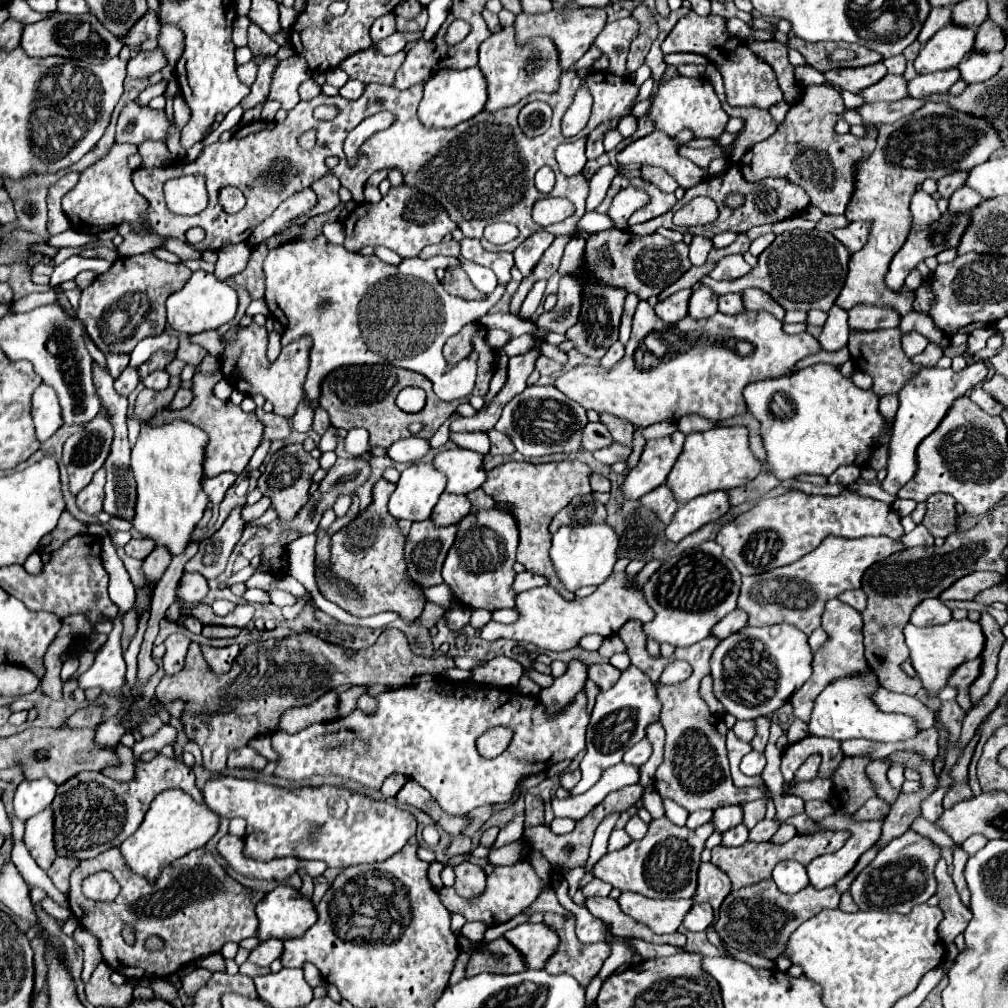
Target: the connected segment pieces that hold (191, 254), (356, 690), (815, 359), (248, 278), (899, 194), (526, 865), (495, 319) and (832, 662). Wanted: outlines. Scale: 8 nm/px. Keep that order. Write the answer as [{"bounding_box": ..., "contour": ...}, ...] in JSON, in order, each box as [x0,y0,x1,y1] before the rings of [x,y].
[{"bounding_box":[165,240,201,262],"contour":[[[169,240],[169,242],[165,244],[165,248],[167,248],[169,252],[173,252],[173,254],[177,254],[183,262],[185,262],[185,260],[199,260],[199,258],[201,258],[201,252],[199,252],[199,250],[195,250],[193,246],[189,246],[187,242]]]},{"bounding_box":[339,686,369,716],"contour":[[[351,686],[347,692],[339,694],[339,712],[341,716],[351,714],[357,708],[357,700],[361,694],[365,694],[369,690],[369,686]]]},{"bounding_box":[795,348,849,371],"contour":[[[843,348],[843,350],[839,350],[839,352],[825,352],[825,350],[821,350],[816,354],[810,355],[799,361],[795,366],[795,370],[799,371],[816,363],[827,363],[833,364],[833,366],[841,366],[843,360],[847,360],[847,358],[849,358],[849,350],[847,350],[847,348]]]},{"bounding_box":[233,242,269,300],"contour":[[[263,242],[252,248],[247,268],[233,276],[233,280],[243,286],[253,300],[264,297],[265,283],[262,264],[267,250],[269,250],[269,242]]]},{"bounding_box":[837,102,1003,316],"contour":[[[929,102],[919,112],[911,114],[911,116],[905,116],[905,118],[893,122],[893,124],[881,124],[881,134],[877,136],[877,148],[873,150],[873,154],[865,162],[859,162],[859,166],[857,166],[855,194],[853,194],[851,204],[847,206],[847,212],[845,212],[845,216],[849,220],[871,220],[873,226],[871,226],[869,242],[865,244],[865,248],[851,256],[849,274],[847,274],[847,280],[845,280],[845,288],[841,290],[841,296],[837,298],[837,306],[845,308],[845,310],[851,310],[855,304],[865,302],[865,304],[893,306],[901,316],[911,312],[915,292],[911,288],[907,288],[905,284],[903,284],[901,290],[887,288],[885,272],[889,270],[889,262],[891,262],[893,254],[897,252],[897,248],[901,248],[907,240],[909,224],[911,224],[909,200],[911,200],[913,192],[927,178],[939,180],[943,174],[951,174],[955,170],[973,170],[975,166],[989,160],[989,156],[1001,146],[1003,146],[1003,142],[999,138],[999,132],[987,120],[955,112],[947,104],[937,104],[937,102]]]},{"bounding_box":[439,858,549,926],"contour":[[[521,858],[519,862],[515,862],[513,866],[499,866],[495,868],[491,874],[487,874],[487,886],[485,886],[485,892],[481,892],[481,896],[473,898],[473,900],[465,900],[465,898],[459,898],[455,893],[453,887],[441,888],[439,890],[439,896],[441,896],[441,902],[447,910],[451,912],[459,912],[463,914],[467,920],[479,920],[479,922],[485,922],[487,926],[497,926],[497,924],[503,924],[507,920],[511,920],[513,916],[517,916],[523,908],[527,908],[529,904],[533,904],[537,900],[537,896],[543,892],[545,886],[549,886],[549,882],[541,880],[531,862],[525,858]]]},{"bounding_box":[479,312,535,336],"contour":[[[489,312],[485,314],[479,322],[485,322],[485,326],[489,328],[503,328],[503,330],[509,330],[515,336],[521,336],[525,332],[533,332],[535,326],[533,326],[533,320],[531,322],[521,322],[517,316],[513,314],[505,314],[505,312]]]},{"bounding_box":[789,598,867,722],"contour":[[[837,598],[829,600],[825,604],[821,628],[827,632],[829,640],[823,644],[823,648],[813,658],[813,674],[811,674],[811,678],[799,688],[799,692],[793,692],[793,696],[789,698],[789,702],[793,704],[795,718],[799,718],[803,722],[809,722],[815,698],[825,690],[827,684],[831,684],[837,678],[861,676],[861,674],[867,672],[867,662],[865,662],[865,656],[863,656],[863,632],[861,632],[863,620],[861,620],[861,614],[855,608],[851,608],[849,604],[839,602]]]}]

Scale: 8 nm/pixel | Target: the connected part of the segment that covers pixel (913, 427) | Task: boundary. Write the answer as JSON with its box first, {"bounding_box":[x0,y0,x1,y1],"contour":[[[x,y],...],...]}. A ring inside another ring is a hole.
{"bounding_box":[881,362,987,494],"contour":[[[983,362],[971,364],[961,372],[953,372],[951,368],[941,370],[941,368],[925,368],[921,370],[913,380],[909,380],[905,384],[905,388],[899,392],[899,410],[893,422],[893,438],[891,438],[891,454],[889,454],[889,466],[887,466],[887,478],[881,482],[881,488],[897,494],[899,488],[903,486],[903,482],[907,482],[907,478],[911,478],[917,470],[917,446],[921,444],[923,438],[927,438],[945,418],[945,414],[949,412],[951,404],[955,398],[965,396],[967,390],[971,390],[973,386],[981,384],[987,376],[987,366]]]}

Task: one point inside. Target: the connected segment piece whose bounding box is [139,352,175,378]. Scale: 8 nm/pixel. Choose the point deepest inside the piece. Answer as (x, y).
(159, 360)

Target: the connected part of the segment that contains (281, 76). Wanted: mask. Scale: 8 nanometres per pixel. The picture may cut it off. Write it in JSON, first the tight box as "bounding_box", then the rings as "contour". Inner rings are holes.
{"bounding_box":[267,56,311,110],"contour":[[[291,56],[279,64],[279,68],[273,74],[271,94],[267,100],[279,100],[283,104],[283,110],[291,110],[299,102],[297,88],[301,82],[305,82],[311,76],[309,66],[305,64],[303,56]]]}

